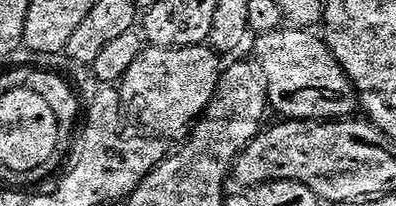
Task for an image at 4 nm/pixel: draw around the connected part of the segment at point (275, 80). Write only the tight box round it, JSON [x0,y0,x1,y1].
[253,30,352,109]

